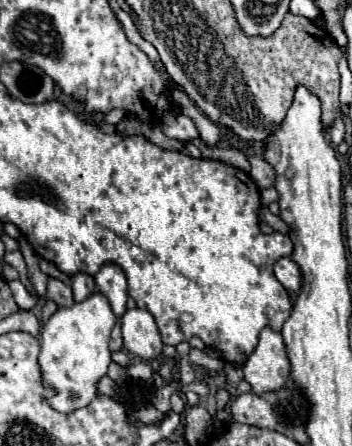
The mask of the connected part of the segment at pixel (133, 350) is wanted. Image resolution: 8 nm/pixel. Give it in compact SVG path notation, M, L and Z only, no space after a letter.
M140 308L126 310L126 314L120 318L120 324L122 324L124 348L130 354L146 362L152 362L162 354L164 344L158 334L154 316L148 310L140 310Z

